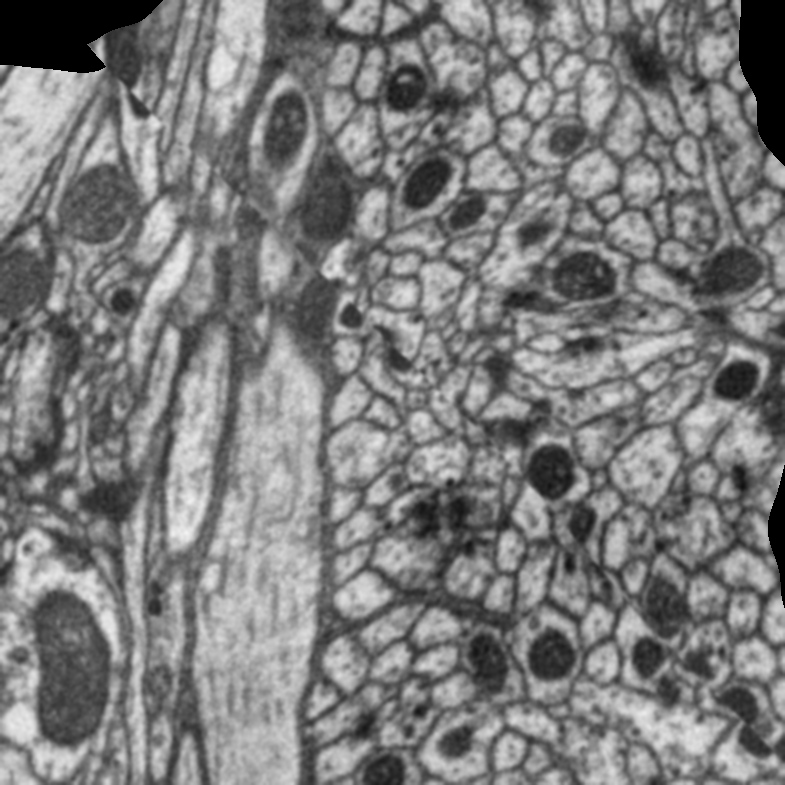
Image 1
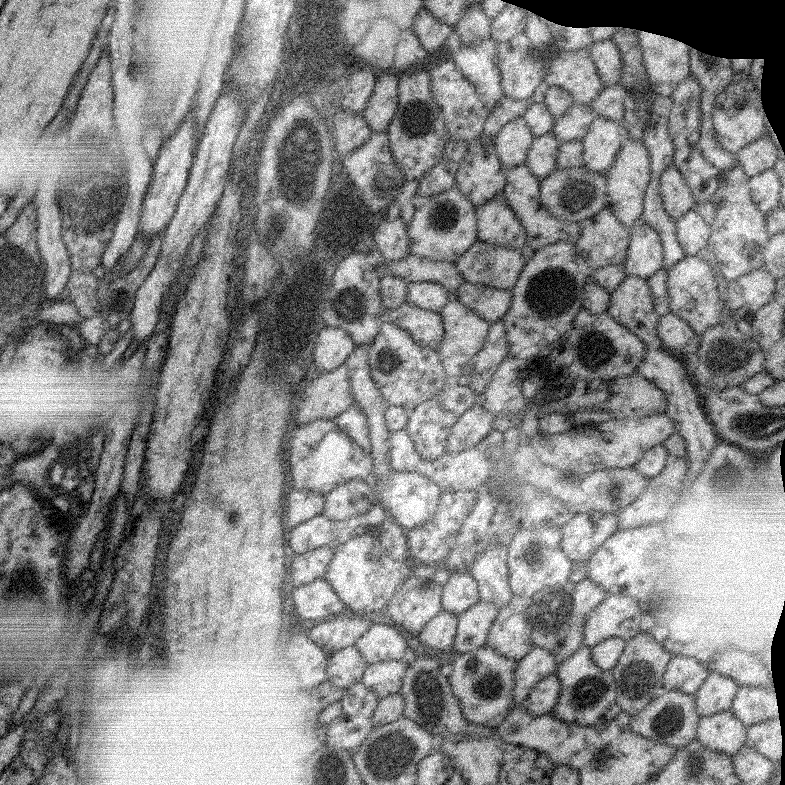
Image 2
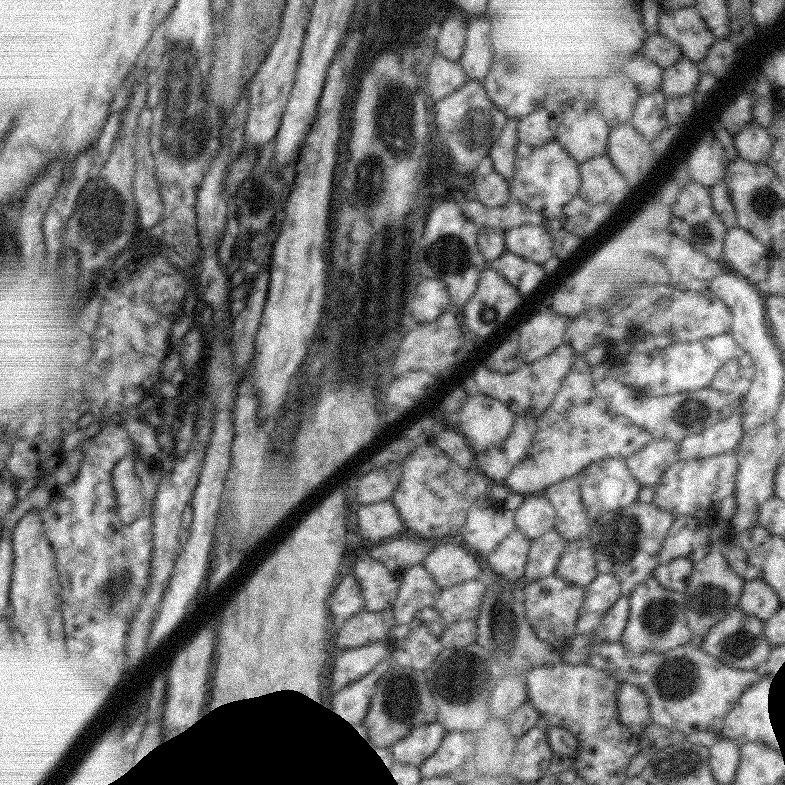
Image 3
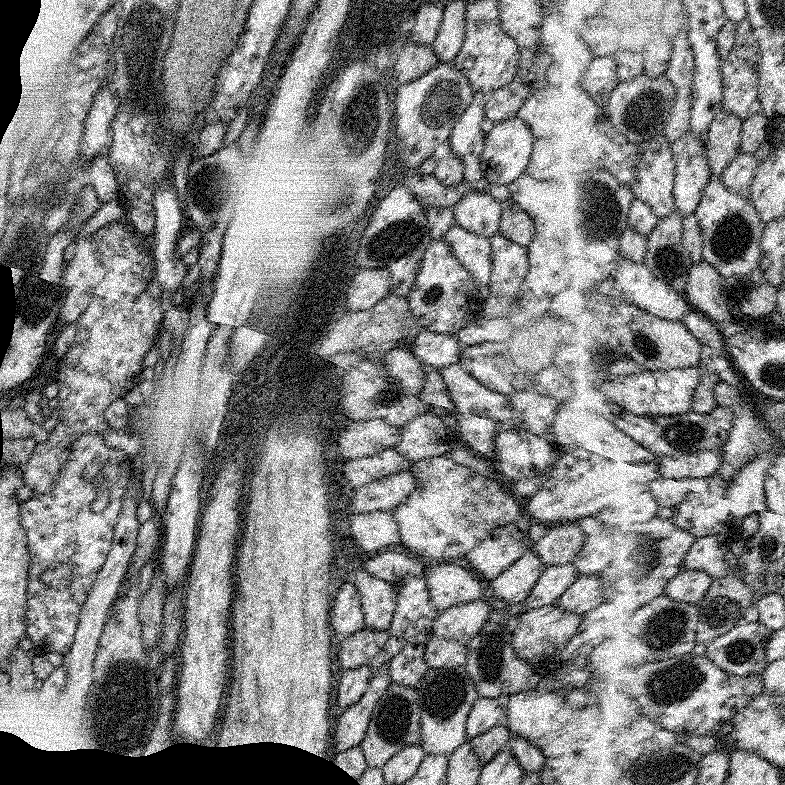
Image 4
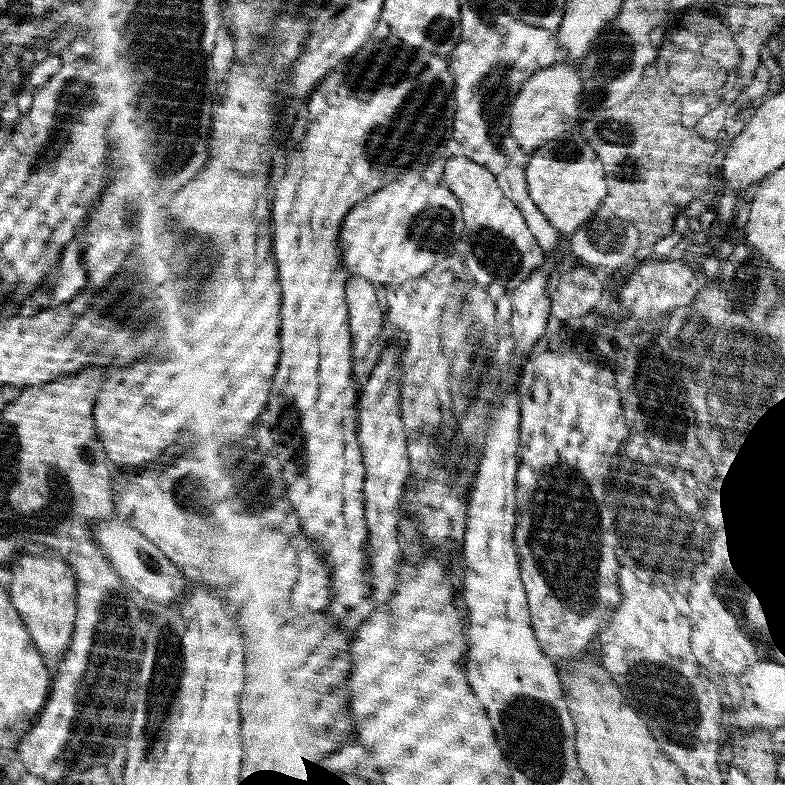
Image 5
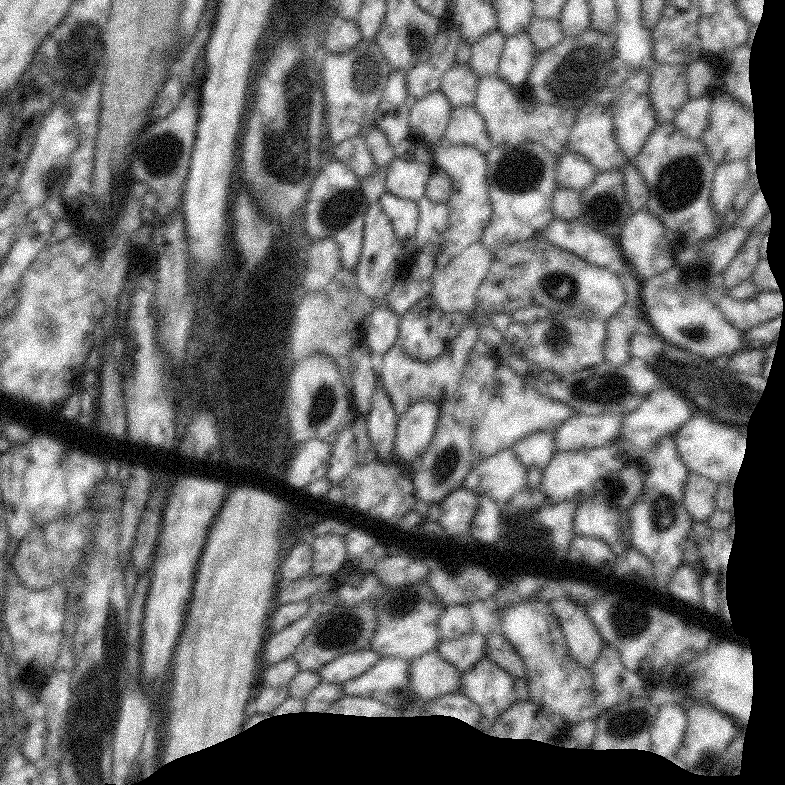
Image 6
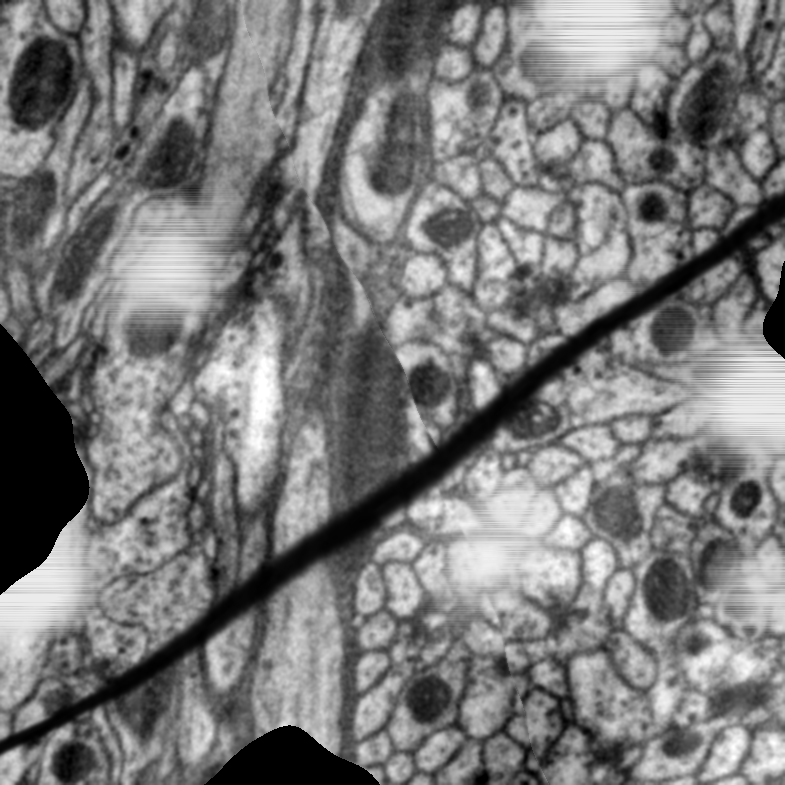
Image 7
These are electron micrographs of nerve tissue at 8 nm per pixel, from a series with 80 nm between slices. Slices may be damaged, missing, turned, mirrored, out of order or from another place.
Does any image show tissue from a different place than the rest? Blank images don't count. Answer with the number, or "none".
5

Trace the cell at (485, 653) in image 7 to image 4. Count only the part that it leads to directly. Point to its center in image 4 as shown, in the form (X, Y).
(439, 654)

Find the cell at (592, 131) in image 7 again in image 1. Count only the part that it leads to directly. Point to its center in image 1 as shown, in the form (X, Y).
(473, 129)

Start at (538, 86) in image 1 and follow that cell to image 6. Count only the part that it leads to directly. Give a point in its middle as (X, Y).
(519, 53)

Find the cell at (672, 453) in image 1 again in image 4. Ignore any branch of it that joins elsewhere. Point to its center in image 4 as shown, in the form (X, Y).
(705, 513)

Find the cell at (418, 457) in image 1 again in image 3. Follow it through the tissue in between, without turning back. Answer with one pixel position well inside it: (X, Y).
(484, 422)

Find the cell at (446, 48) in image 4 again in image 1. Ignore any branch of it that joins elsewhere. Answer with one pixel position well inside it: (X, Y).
(367, 84)

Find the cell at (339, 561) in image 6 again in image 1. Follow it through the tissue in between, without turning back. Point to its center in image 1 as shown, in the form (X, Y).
(346, 666)

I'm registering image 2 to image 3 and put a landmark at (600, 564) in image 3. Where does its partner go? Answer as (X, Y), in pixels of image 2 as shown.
(527, 642)

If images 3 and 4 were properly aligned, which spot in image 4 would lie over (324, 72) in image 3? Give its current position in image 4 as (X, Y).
(291, 66)

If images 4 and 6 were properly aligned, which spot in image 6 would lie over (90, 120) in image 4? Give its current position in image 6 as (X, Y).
(38, 157)

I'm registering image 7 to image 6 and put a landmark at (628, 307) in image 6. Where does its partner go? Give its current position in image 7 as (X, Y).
(745, 283)

